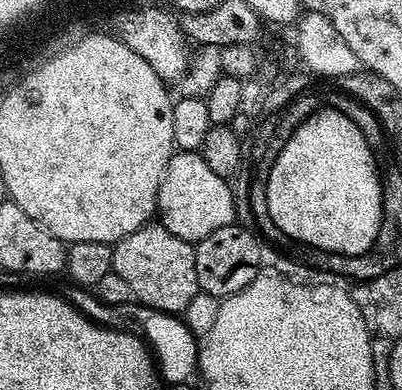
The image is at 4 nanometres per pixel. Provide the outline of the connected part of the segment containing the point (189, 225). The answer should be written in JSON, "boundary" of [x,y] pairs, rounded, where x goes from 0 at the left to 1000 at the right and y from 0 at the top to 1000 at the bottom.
{"boundary":[[[443,387],[440,392],[423,400],[418,423],[413,426],[413,441],[403,456],[403,472],[393,487],[393,526],[388,533],[391,559],[398,564],[403,579],[418,587],[418,597],[438,597],[438,608],[450,613],[465,613],[470,623],[490,628],[502,613],[517,608],[537,587],[547,587],[552,579],[567,579],[585,569],[587,556],[582,556],[582,500],[572,492],[572,469],[565,467],[560,456],[540,449],[527,438],[527,433],[510,418],[502,408],[500,395],[478,387]]]}

